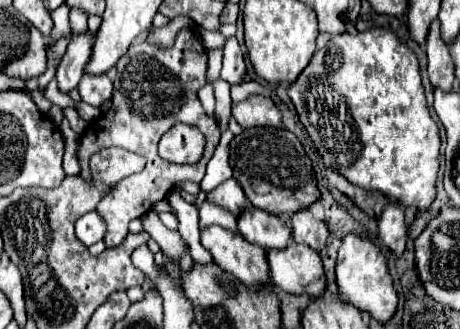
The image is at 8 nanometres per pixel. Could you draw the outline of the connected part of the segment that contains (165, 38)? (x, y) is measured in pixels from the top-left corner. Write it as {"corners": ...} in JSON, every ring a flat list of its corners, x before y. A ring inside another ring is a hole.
{"corners":[[176,16,176,18,172,18,166,26,162,26,162,28,152,26,152,28,148,30,146,42,156,44,156,46,162,46,162,48,170,48,170,46,174,44,174,38,178,36,178,30,182,30,182,28,192,28,192,26,194,26,194,22,192,22,190,18,186,18,186,16]]}

